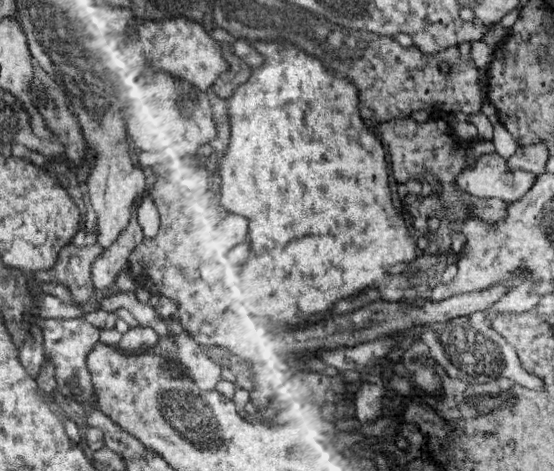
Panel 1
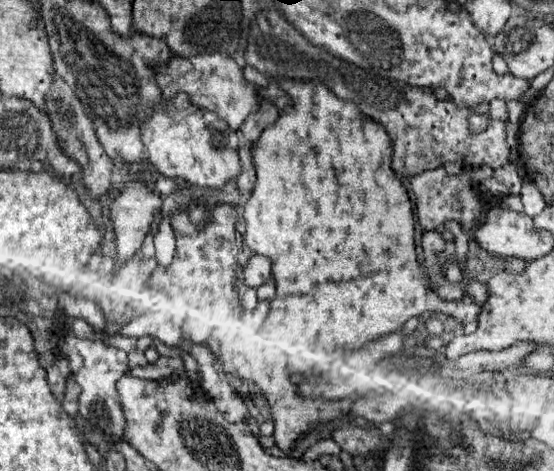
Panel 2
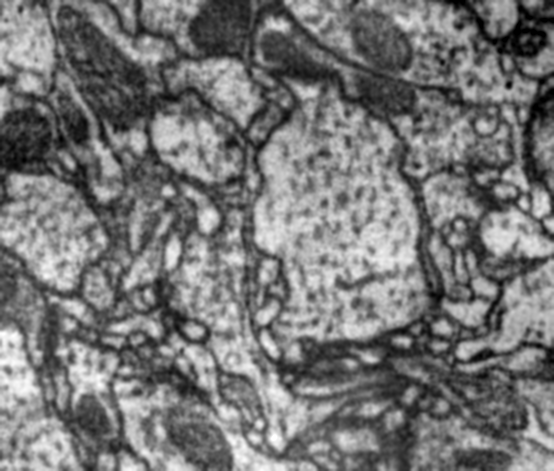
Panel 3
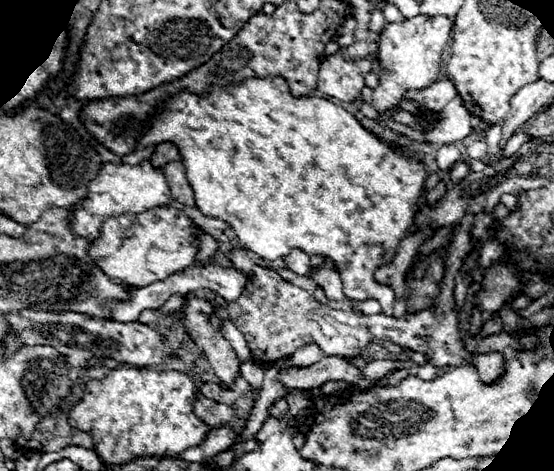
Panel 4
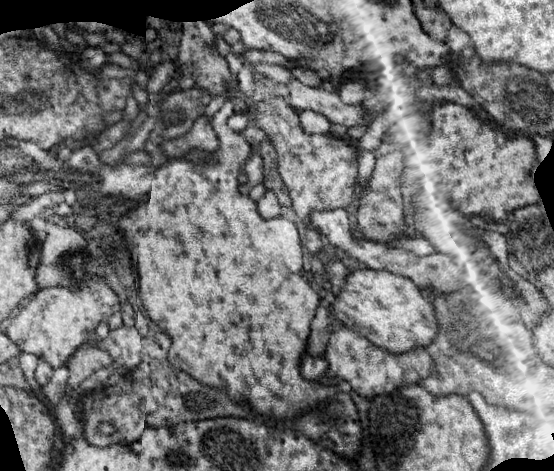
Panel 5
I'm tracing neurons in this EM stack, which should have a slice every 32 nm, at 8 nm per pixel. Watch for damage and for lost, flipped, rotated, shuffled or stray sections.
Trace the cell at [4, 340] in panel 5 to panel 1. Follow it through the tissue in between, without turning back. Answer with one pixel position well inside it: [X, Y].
[532, 158]

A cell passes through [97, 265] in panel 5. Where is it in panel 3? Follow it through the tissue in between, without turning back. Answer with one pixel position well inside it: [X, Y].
[506, 236]

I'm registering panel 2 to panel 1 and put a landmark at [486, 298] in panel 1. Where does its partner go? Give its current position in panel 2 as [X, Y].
[504, 355]

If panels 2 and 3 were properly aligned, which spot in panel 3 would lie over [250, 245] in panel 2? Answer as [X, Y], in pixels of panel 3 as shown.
[259, 247]

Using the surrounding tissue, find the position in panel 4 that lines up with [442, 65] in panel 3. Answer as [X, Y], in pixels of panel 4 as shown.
[235, 2]

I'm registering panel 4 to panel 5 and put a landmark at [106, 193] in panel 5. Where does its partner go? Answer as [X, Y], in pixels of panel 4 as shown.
[448, 191]

